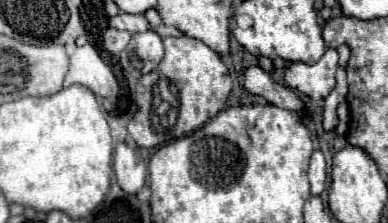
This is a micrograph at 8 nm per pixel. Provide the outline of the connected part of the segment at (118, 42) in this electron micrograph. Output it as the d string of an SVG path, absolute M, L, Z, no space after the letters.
M108 29L108 31L104 33L104 47L106 47L110 53L118 55L118 53L130 43L130 39L132 39L132 33L128 33L128 31Z

